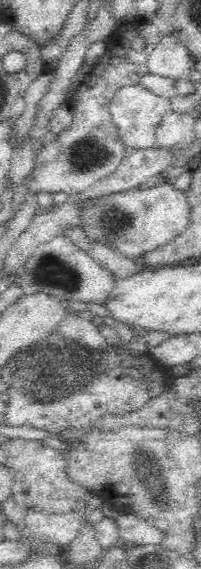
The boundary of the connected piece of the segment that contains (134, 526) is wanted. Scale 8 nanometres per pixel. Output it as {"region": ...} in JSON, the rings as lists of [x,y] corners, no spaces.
{"region":[[[123,512],[113,519],[119,529],[119,540],[124,546],[160,545],[161,533],[144,519]]]}

